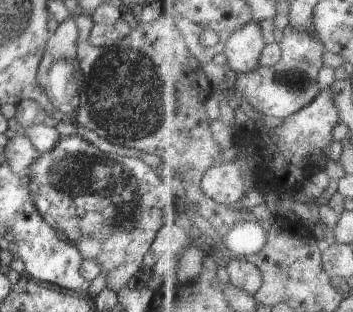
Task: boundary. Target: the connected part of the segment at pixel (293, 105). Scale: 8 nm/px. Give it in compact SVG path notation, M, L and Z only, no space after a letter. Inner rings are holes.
M289 24L283 33L285 34L281 42L283 58L275 66L261 64L255 70L238 74L234 91L239 92L261 113L287 119L312 105L322 93L319 72L326 65L323 56L328 47L318 31L302 31Z

